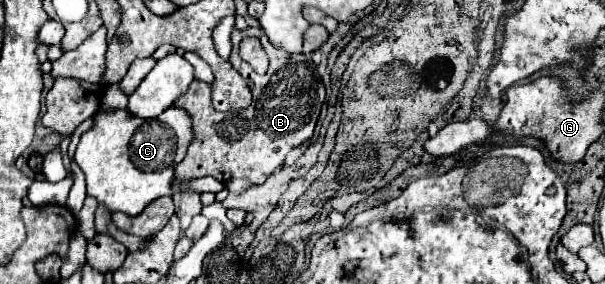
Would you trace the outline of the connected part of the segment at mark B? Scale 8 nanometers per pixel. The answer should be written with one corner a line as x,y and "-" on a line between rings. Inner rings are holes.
235,27
231,63
249,81
253,101
245,109
231,109
219,113
213,107
211,87
203,81
195,81
189,91
181,99
177,99
175,107
185,109
193,121
193,141
183,163
179,163
175,169
177,179
211,175
225,183
235,177
249,177
255,185
259,185
277,167
283,165
283,159
293,147
311,139
315,131
317,117
325,103
325,87
319,85
319,93
315,71
317,65
305,53
287,53
275,49
261,27
247,27
243,31
-
247,35
259,37
269,55
269,71
265,75
257,75
251,65
239,55
239,43

